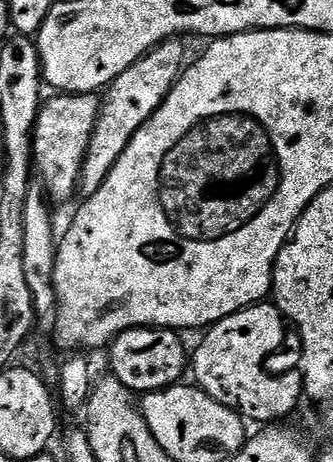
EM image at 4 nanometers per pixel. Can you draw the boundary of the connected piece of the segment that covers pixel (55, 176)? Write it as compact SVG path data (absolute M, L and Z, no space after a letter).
M58 93L42 105L37 128L33 131L33 160L36 173L43 179L48 193L57 197L55 199L68 199L68 194L78 189L87 144L91 144L91 132L100 113L101 102L92 94Z

